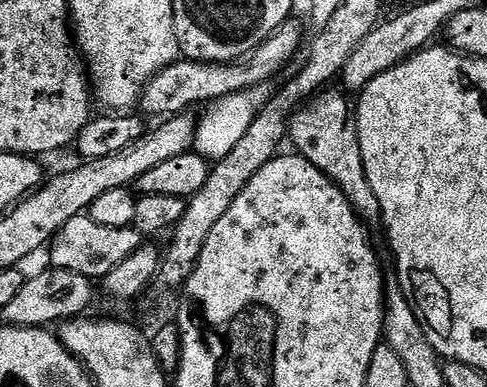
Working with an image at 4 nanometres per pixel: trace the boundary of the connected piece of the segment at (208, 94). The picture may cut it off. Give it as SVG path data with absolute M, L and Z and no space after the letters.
M292 17L283 26L278 27L253 52L253 58L250 61L238 63L177 61L165 69L161 69L161 73L157 73L143 86L141 108L143 107L144 112L142 111L142 114L144 116L174 117L190 112L195 109L191 107L197 106L198 103L210 105L216 103L221 97L229 97L238 91L246 91L253 87L270 84L272 82L270 79L298 53L299 46L303 43L303 27L297 19Z

